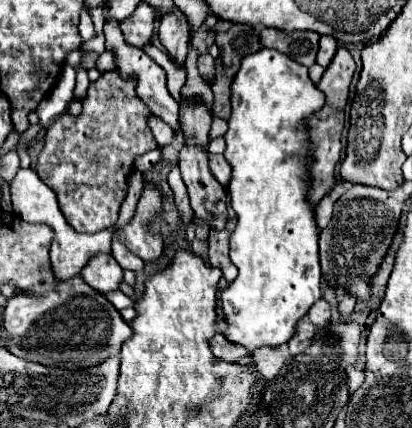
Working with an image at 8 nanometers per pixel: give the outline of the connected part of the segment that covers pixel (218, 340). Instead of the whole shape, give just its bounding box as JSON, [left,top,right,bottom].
[211,333,249,361]

